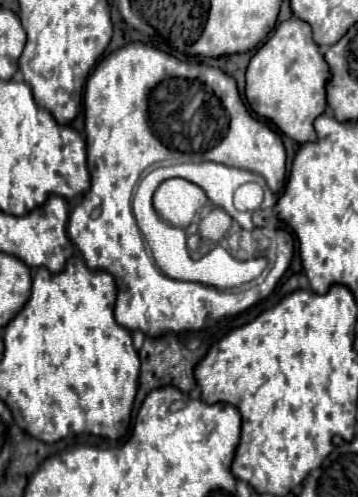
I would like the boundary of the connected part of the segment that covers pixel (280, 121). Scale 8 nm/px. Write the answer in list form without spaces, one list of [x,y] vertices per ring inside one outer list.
[[[292,17],[278,25],[274,35],[254,53],[246,71],[246,97],[252,109],[274,121],[280,131],[298,143],[314,143],[314,119],[326,111],[326,85],[332,71],[312,39],[308,23]]]

